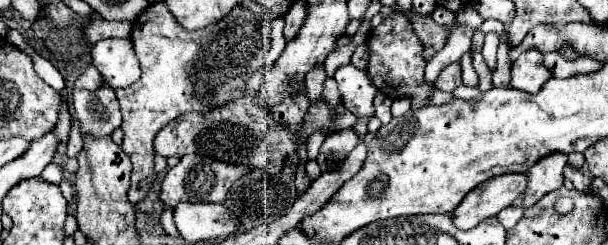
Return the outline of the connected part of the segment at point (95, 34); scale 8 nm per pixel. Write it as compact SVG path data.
M97 17L95 21L85 25L85 37L89 43L97 43L101 39L109 39L109 37L131 37L131 29L133 23L123 19L123 21L107 21Z

